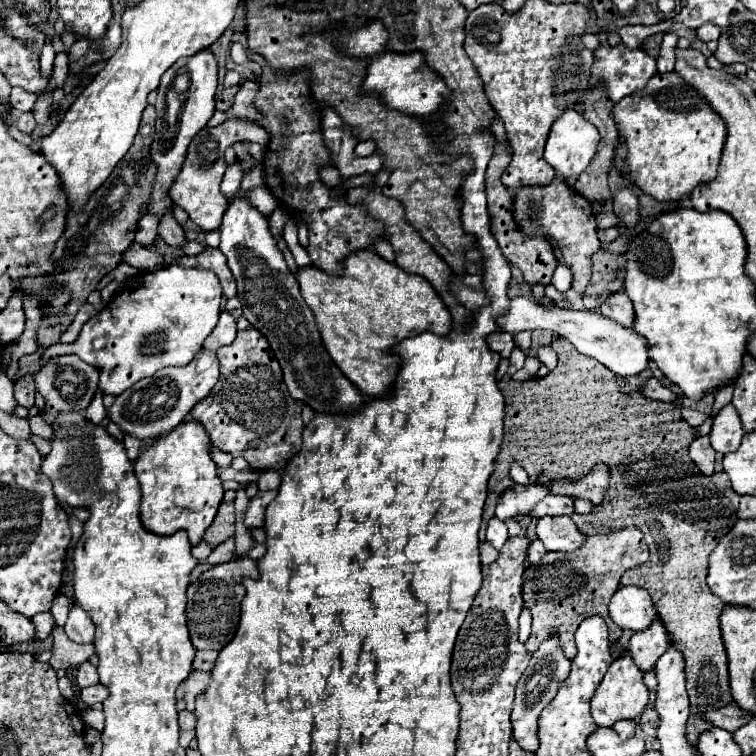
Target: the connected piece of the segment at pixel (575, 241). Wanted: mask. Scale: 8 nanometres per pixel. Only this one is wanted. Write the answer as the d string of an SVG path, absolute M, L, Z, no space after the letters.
M556 176L546 186L518 188L512 202L512 216L520 234L546 236L546 240L554 248L556 260L572 270L572 288L578 294L582 294L592 274L590 258L600 248L600 240L596 236L596 220L590 202L576 194L572 188L568 188L568 184Z

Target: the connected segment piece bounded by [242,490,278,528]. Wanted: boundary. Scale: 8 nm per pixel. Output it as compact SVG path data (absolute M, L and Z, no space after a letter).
M268 490L268 492L258 492L254 498L250 498L244 518L242 518L246 528L262 528L264 510L276 498L276 494L278 494L278 490Z

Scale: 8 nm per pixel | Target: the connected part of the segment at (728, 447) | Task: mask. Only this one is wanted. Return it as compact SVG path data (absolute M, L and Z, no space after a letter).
M726 404L712 422L712 430L710 430L710 442L712 448L720 454L732 452L740 446L740 440L744 436L744 428L740 424L740 418L734 410L732 404Z

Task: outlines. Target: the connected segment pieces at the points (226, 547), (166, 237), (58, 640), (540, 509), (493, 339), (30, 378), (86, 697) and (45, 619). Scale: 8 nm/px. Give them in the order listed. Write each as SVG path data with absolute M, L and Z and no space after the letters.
M230 538L230 540L226 540L224 544L216 546L216 548L212 550L212 554L210 554L206 560L202 560L202 564L214 566L214 564L220 564L220 562L228 562L228 560L232 560L232 558L234 558L234 538Z
M166 210L166 212L164 212L164 216L162 216L162 220L160 220L160 226L158 226L158 236L160 236L166 244L178 246L178 248L186 242L186 238L184 238L184 228L176 222L172 210Z
M60 626L54 628L52 632L54 636L54 648L52 648L52 658L50 658L50 666L54 670L60 670L60 668L76 668L80 666L82 662L86 662L92 654L96 654L96 648L94 644L76 644L72 640L68 640L68 636L64 634L64 630Z
M548 494L540 504L534 506L532 514L534 518L540 516L572 516L574 514L574 498L572 496L554 496Z
M496 332L496 334L488 336L488 344L492 350L502 354L502 358L508 358L514 348L514 336L510 336L508 332Z
M24 374L22 378L18 378L14 382L14 398L20 406L24 408L32 408L34 406L34 396L36 396L36 390L34 390L34 374Z
M94 684L94 686L80 690L80 700L88 706L92 706L96 702L104 702L106 696L108 696L108 688L104 684Z
M50 612L36 614L36 616L32 618L32 622L34 622L34 626L36 626L38 640L44 640L44 638L52 632L52 628L54 628L54 618L52 618L52 614L50 614Z

